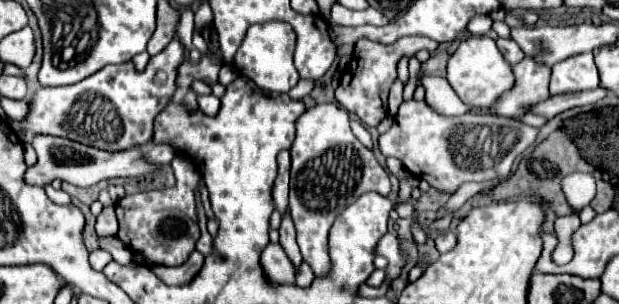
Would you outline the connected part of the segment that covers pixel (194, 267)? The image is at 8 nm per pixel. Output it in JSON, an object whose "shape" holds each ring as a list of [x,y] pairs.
{"shape":[[[194,250],[184,264],[174,266],[174,268],[170,268],[170,266],[154,266],[152,272],[168,286],[184,286],[184,284],[194,280],[194,276],[200,272],[202,264],[204,264],[204,256],[198,250]]]}

